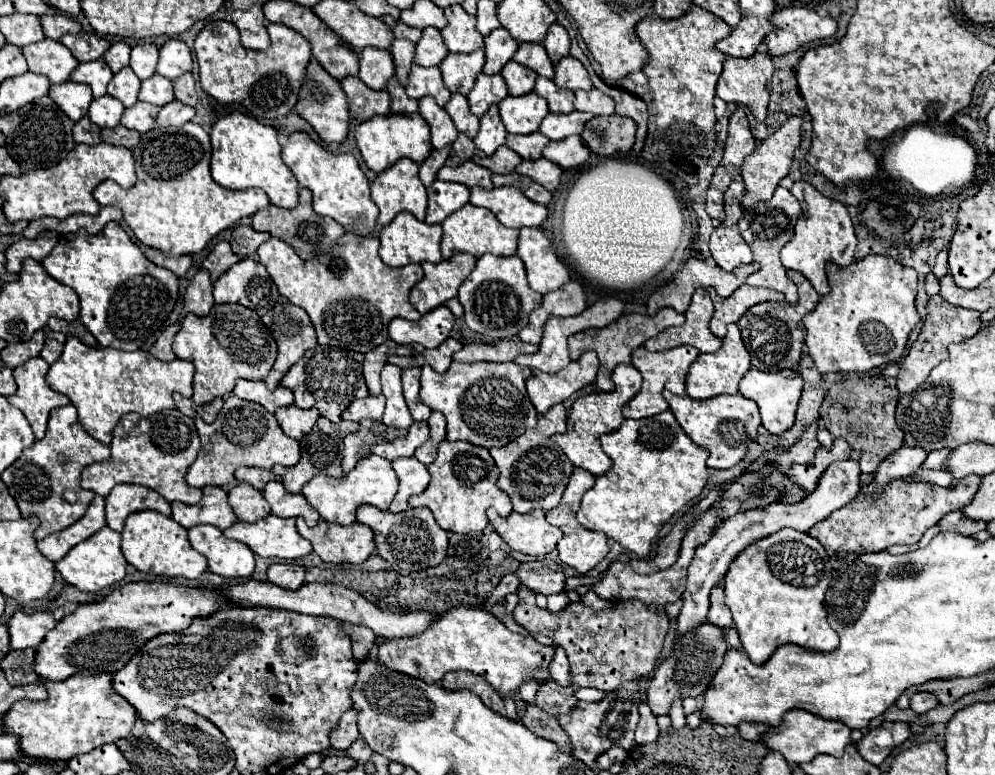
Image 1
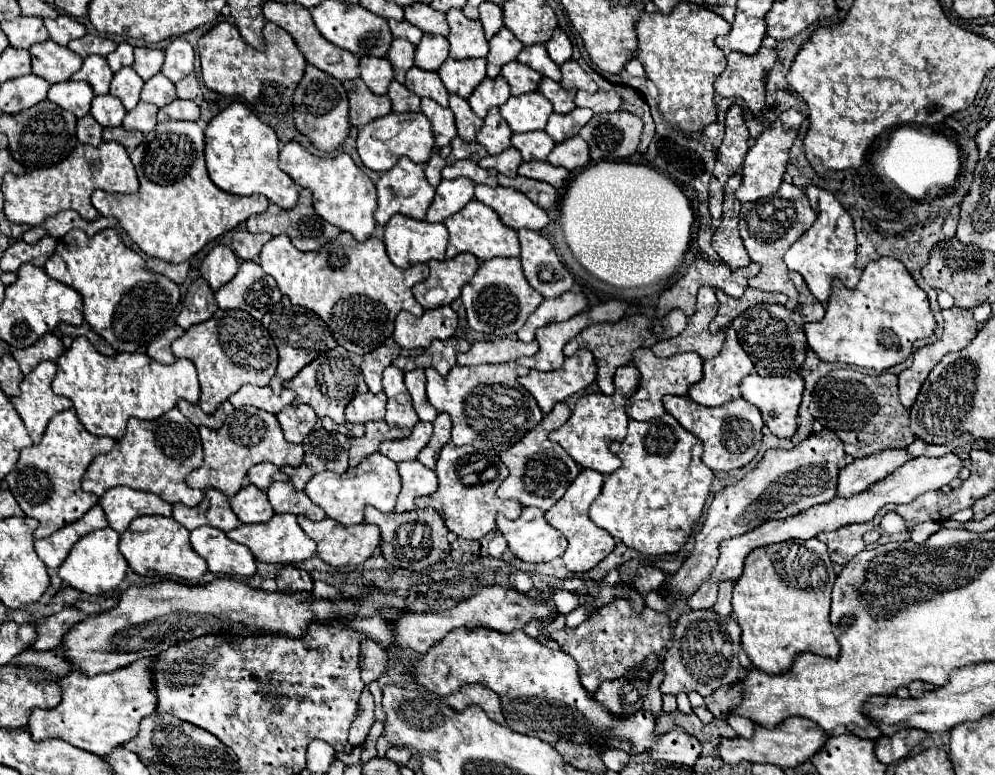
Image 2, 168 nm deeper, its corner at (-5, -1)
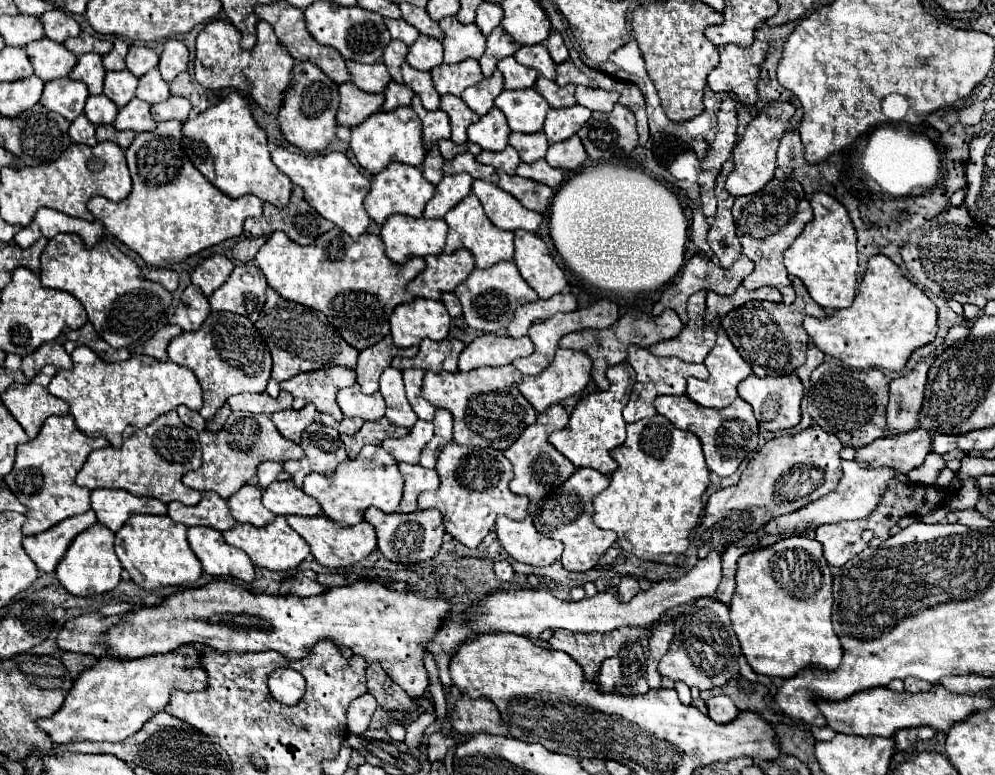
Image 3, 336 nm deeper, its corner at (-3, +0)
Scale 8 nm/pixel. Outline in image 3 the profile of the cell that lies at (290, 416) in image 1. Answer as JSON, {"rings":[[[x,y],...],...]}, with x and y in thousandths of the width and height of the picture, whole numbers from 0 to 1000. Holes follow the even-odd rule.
{"rings":[[[309,521],[305,529],[282,529],[278,534],[272,534],[272,542],[288,568],[301,570],[303,557],[317,542],[317,534],[319,529],[315,521]]]}

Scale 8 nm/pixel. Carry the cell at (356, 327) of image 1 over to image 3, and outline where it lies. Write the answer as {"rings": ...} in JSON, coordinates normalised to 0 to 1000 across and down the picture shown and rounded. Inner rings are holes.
{"rings":[[[339,294],[327,299],[311,317],[301,317],[298,312],[290,310],[286,299],[274,299],[264,315],[264,320],[258,325],[256,335],[264,348],[270,369],[280,382],[325,403],[331,410],[331,415],[339,423],[339,428],[359,452],[367,452],[391,431],[391,408],[395,397],[399,392],[415,387],[415,382],[409,377],[409,366],[427,346],[425,333],[413,333],[407,341],[397,341],[395,335],[391,335],[387,330],[383,307],[377,302],[363,302],[361,310],[353,310]]]}

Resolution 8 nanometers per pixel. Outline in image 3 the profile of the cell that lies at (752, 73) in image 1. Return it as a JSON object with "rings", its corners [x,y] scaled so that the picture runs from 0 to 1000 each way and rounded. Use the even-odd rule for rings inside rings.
{"rings":[[[759,52],[753,62],[731,57],[723,62],[723,85],[711,98],[717,119],[737,119],[749,137],[761,132],[763,83],[771,72],[771,54]]]}

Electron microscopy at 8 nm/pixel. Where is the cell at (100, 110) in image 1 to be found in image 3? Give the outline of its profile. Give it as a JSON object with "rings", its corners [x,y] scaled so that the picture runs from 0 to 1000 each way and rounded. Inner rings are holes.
{"rings":[[[106,121],[102,124],[89,124],[87,126],[87,134],[85,134],[85,150],[95,160],[112,160],[118,150],[120,139],[108,129]]]}

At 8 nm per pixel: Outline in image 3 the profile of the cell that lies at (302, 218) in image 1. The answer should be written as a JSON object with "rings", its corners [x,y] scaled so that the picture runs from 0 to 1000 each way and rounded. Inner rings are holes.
{"rings":[[[294,240],[292,258],[288,266],[278,268],[274,263],[264,263],[264,276],[260,281],[246,284],[246,305],[270,305],[276,297],[284,297],[298,315],[313,315],[319,305],[333,297],[337,289],[321,279],[303,253],[303,243]]]}

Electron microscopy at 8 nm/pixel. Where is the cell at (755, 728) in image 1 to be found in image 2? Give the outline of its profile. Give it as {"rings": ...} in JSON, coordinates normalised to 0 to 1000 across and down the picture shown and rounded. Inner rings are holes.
{"rings":[[[733,920],[731,933],[741,943],[743,951],[755,951],[755,946],[757,946],[757,933],[751,925],[741,925],[741,923]]]}

